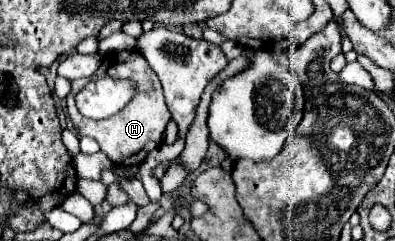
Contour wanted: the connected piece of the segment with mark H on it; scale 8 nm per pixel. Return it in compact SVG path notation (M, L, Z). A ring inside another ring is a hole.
M122 51L122 53L110 53L104 57L100 69L96 71L96 75L110 75L110 77L126 77L136 85L136 93L130 99L130 103L118 111L116 115L102 119L102 121L92 121L92 119L84 119L84 115L76 109L74 97L76 93L84 87L84 79L76 79L72 81L72 93L68 95L68 115L78 131L78 135L86 135L98 141L102 153L106 153L106 157L116 163L116 165L136 165L138 161L138 153L142 151L142 157L146 157L148 151L156 149L162 141L166 123L170 121L170 111L166 107L166 101L162 97L162 85L156 77L156 73L152 73L152 69L148 69L148 63L144 61L144 57L140 57L138 51Z

